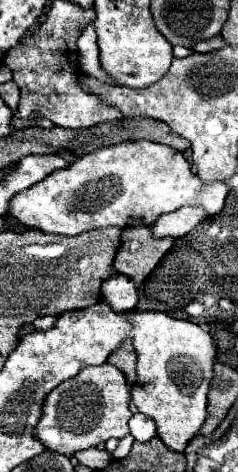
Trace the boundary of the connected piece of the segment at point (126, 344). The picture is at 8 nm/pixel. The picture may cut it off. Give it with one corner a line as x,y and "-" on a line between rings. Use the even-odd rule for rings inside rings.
130,338
124,340
118,346
118,350
108,356
108,362
112,366
116,366
120,372
124,372
128,386
134,386
134,382
136,382
136,372
134,372
134,368
136,368
136,352
134,352
134,346
132,346

